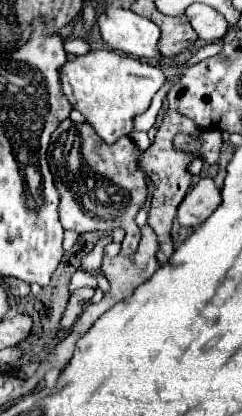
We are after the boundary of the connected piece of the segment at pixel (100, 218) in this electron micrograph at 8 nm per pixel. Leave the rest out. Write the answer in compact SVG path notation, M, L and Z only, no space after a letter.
M66 118L50 138L48 164L60 192L60 222L78 234L94 230L126 230L126 256L134 254L140 242L140 228L134 218L146 202L146 180L138 168L138 148L130 136L108 146L86 122Z

